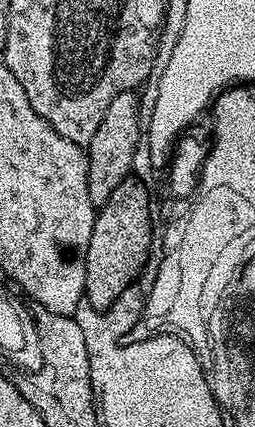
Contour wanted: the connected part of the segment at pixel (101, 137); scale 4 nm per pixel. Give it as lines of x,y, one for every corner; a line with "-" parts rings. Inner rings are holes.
130,91
115,95
107,107
107,115
103,115
103,123
99,123
99,131
91,135
87,146
87,195
91,195
94,207
100,207
111,199
115,187
123,183
134,172
133,160
137,157
137,144
143,141
143,109
136,92

